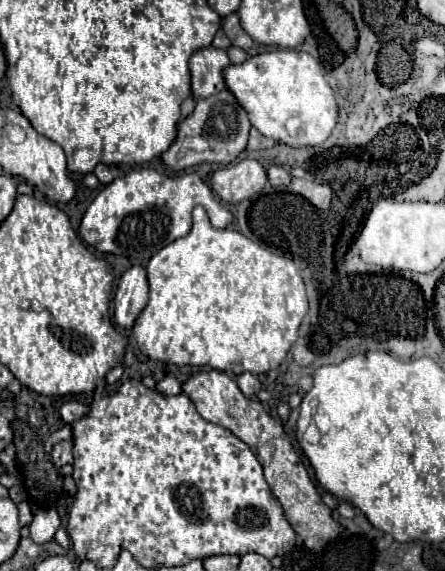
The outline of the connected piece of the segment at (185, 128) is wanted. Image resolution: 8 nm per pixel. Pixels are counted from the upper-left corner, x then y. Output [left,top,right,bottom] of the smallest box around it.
[162,91,250,171]

